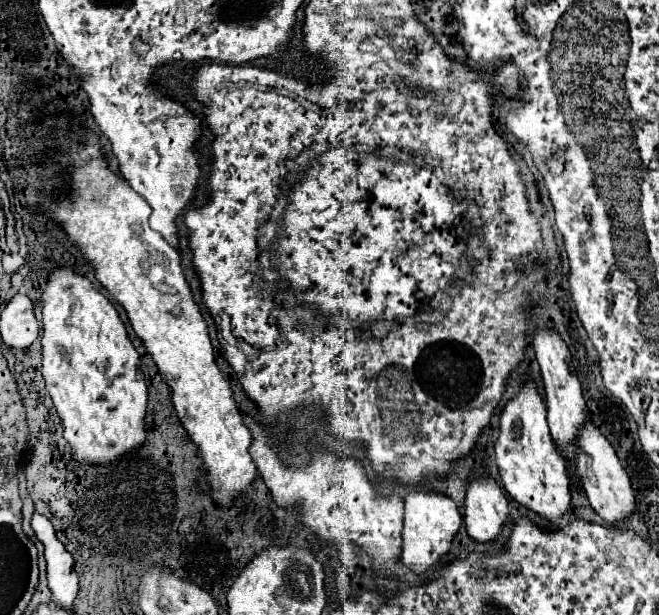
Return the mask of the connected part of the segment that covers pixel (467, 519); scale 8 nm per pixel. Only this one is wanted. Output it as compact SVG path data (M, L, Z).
M476 478L464 502L464 526L478 544L494 542L508 520L508 500L494 478Z

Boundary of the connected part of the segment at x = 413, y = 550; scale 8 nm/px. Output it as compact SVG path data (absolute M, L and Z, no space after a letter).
M410 490L408 498L404 502L404 508L406 508L404 530L402 530L404 552L402 552L400 560L416 576L422 576L450 552L452 540L462 526L462 516L452 498L442 496L442 494L424 492L424 490Z

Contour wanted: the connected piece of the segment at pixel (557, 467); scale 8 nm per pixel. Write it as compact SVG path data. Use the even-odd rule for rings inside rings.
M532 380L522 386L520 394L514 396L502 412L500 436L496 440L496 464L504 490L518 504L526 506L548 522L558 522L568 512L570 480L566 474L566 464L564 458L554 450L546 422L546 406Z

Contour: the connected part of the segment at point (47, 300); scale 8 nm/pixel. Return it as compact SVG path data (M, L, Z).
M58 268L52 272L46 292L42 294L42 374L46 390L54 402L64 428L62 436L72 448L76 462L88 462L94 466L110 466L126 452L134 452L146 444L146 402L148 388L140 370L140 356L126 334L116 308L106 296L102 296L88 278L74 274L70 268Z

